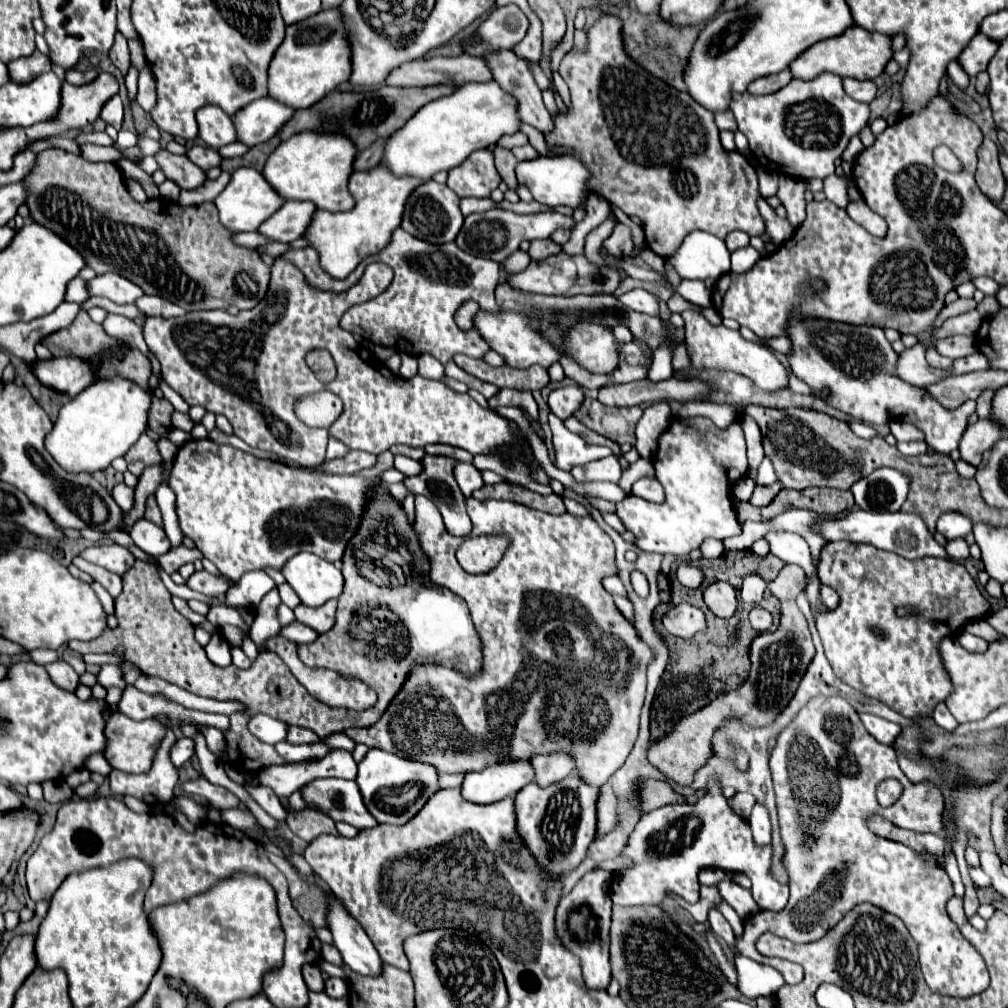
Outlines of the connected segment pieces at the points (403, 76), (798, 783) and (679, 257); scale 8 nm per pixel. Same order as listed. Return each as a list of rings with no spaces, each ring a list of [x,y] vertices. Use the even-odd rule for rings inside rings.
[[[460,54],[456,58],[420,58],[406,62],[386,76],[388,86],[434,86],[434,84],[456,84],[466,82],[488,82],[492,80],[490,70],[482,58]]]
[[[826,696],[810,698],[810,702],[802,706],[802,710],[778,736],[778,744],[770,756],[770,770],[772,770],[776,802],[778,802],[780,832],[786,846],[784,864],[790,872],[790,882],[788,882],[790,902],[782,912],[756,912],[752,918],[746,918],[742,936],[736,938],[734,948],[730,948],[732,954],[742,954],[754,962],[764,962],[780,970],[786,964],[784,960],[752,958],[752,956],[758,956],[754,944],[760,934],[772,932],[780,938],[786,938],[798,944],[814,942],[814,940],[820,940],[830,928],[834,928],[838,920],[842,920],[844,914],[850,912],[856,904],[870,902],[898,916],[904,922],[904,926],[908,928],[910,936],[918,946],[920,968],[932,992],[942,996],[954,996],[954,998],[956,996],[970,998],[974,994],[980,994],[988,986],[988,970],[982,956],[960,934],[960,930],[946,914],[946,902],[954,896],[952,882],[946,870],[938,862],[924,862],[922,854],[914,852],[904,844],[872,834],[866,826],[866,818],[876,812],[886,820],[890,820],[892,824],[902,826],[906,830],[940,832],[942,810],[944,810],[942,794],[934,786],[928,786],[928,782],[910,784],[898,766],[894,748],[886,748],[884,744],[870,738],[870,734],[866,732],[866,728],[858,718],[858,712],[848,702],[844,702],[844,698],[838,698],[838,706],[834,704],[836,704],[834,698],[826,698]],[[884,778],[896,778],[904,788],[902,798],[898,798],[890,808],[882,808],[876,800],[876,786]]]
[[[708,232],[688,234],[680,248],[664,262],[674,268],[680,280],[718,280],[730,272],[730,252],[724,240]]]

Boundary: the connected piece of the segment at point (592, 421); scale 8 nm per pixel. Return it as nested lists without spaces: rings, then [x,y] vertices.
[[[586,398],[582,406],[574,412],[574,416],[588,426],[590,430],[618,442],[630,442],[634,446],[634,428],[638,418],[642,416],[642,410],[638,406],[634,408],[608,408],[602,406],[598,400]]]

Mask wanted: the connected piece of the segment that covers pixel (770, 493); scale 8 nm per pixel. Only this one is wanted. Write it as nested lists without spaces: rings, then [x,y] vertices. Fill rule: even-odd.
[[[774,482],[772,486],[756,486],[748,502],[750,502],[752,506],[756,506],[756,508],[764,508],[764,506],[768,506],[768,504],[774,500],[774,496],[776,496],[780,490],[782,490],[782,484],[780,484],[780,482]]]

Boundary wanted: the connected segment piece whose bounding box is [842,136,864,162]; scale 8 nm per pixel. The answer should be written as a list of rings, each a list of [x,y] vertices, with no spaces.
[[[854,136],[854,138],[852,138],[852,142],[848,144],[848,148],[844,150],[842,160],[846,160],[846,162],[854,162],[854,158],[856,158],[856,156],[858,156],[862,150],[864,150],[864,146],[862,146],[860,138],[858,138],[858,136]]]

